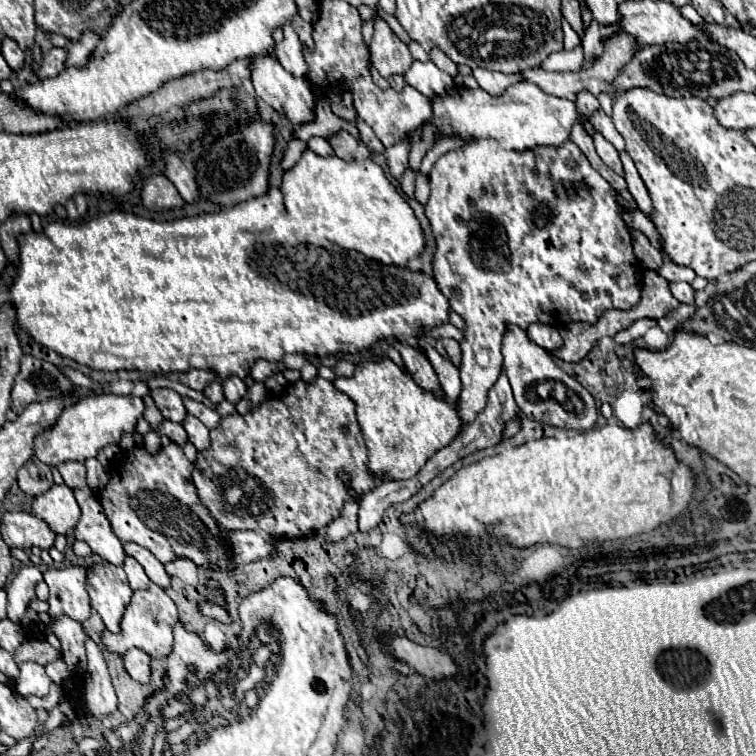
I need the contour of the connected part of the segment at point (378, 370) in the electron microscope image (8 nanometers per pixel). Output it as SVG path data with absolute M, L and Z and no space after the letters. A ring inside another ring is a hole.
M372 357L370 361L356 365L352 377L336 377L334 385L356 403L356 417L368 447L368 471L378 481L412 479L424 467L424 463L436 451L450 445L462 429L462 419L456 411L456 403L448 403L444 397L436 397L432 391L422 389L408 371L398 367L388 357Z

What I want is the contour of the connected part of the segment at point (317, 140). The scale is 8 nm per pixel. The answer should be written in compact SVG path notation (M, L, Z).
M312 137L312 139L308 141L308 147L310 147L316 155L320 155L320 157L332 155L332 147L330 147L330 143L328 143L324 137Z

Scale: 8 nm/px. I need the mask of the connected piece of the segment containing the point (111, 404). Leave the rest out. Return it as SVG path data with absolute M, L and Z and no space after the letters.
M96 393L92 397L82 397L74 405L64 407L56 423L38 433L34 439L34 459L46 465L58 465L64 461L86 461L88 457L96 457L98 449L118 443L124 431L132 431L136 419L142 417L142 411L142 399L132 395Z

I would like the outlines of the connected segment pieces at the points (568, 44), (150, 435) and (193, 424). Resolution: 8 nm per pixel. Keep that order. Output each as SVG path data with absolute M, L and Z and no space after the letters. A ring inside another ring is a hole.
M562 19L562 31L564 31L564 49L566 49L566 51L570 51L570 49L574 49L576 45L580 45L578 33L570 27L570 23L568 23L566 19Z
M152 429L152 431L148 431L146 435L144 435L144 447L154 455L154 451L158 451L160 449L160 433L156 431L156 429Z
M186 415L186 419L184 419L184 429L186 429L186 433L188 433L188 441L198 449L198 451L204 451L204 449L208 449L210 447L210 431L204 427L204 423L198 419L198 417L194 417L194 415Z

